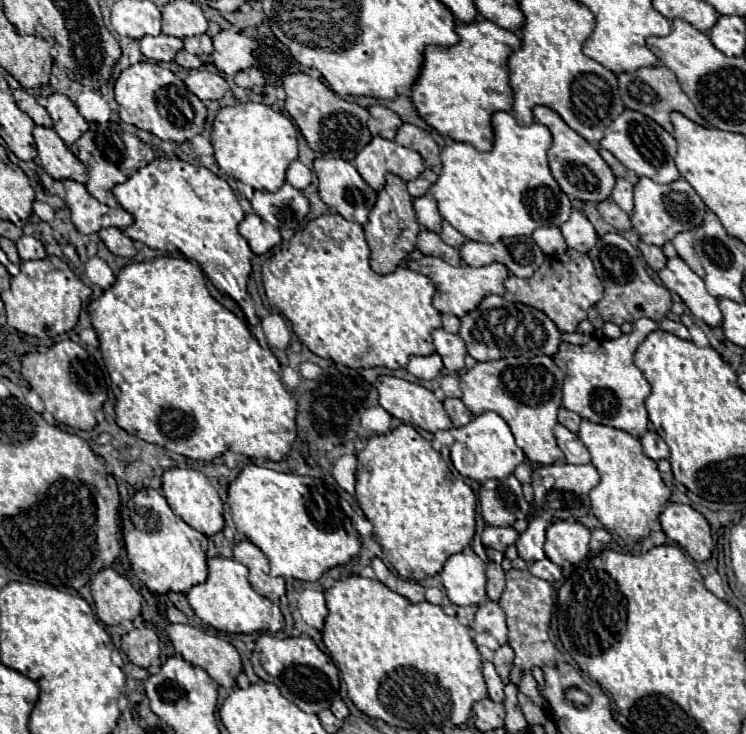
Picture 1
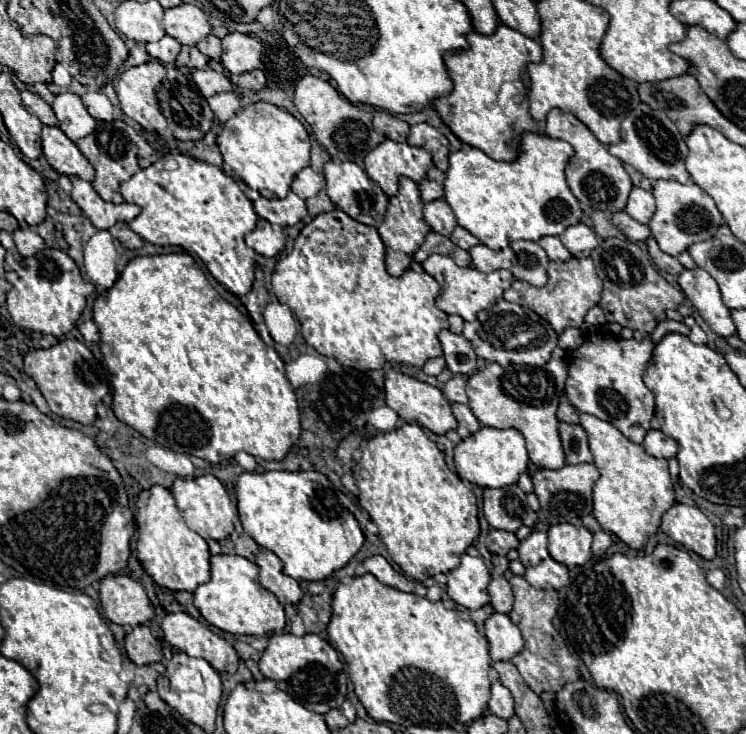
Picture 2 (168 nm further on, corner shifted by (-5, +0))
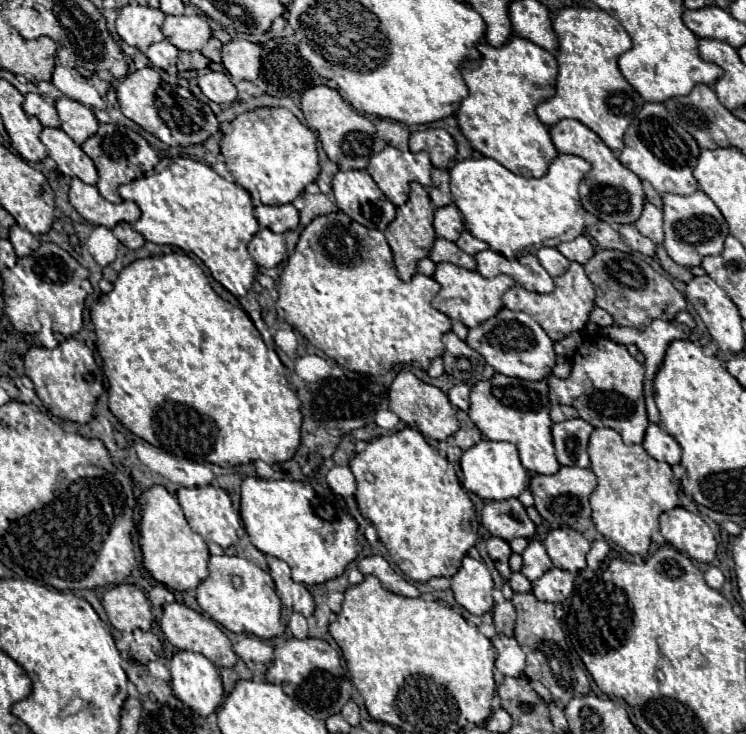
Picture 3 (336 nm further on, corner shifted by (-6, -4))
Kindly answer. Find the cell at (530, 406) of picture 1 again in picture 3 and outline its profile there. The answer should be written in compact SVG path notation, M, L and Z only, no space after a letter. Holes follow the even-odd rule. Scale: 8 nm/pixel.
M494 374L494 378L490 380L482 380L478 382L472 392L470 392L470 420L480 428L482 436L488 440L508 440L512 444L516 444L522 466L534 474L556 474L560 464L554 456L554 444L552 444L552 420L548 414L550 402L548 402L548 386L544 380L540 382L528 382L528 380L520 380L520 378L508 378L502 374Z

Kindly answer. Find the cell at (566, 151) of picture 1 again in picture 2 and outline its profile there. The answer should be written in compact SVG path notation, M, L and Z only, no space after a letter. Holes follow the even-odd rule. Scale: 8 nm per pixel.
M553 108L545 120L545 134L551 138L561 138L573 146L575 154L571 156L565 168L565 176L567 176L567 184L571 192L575 194L575 198L581 202L583 208L593 208L593 210L603 210L603 212L619 212L625 208L627 196L633 188L631 178L625 172L623 162L611 156L607 152L607 146L601 144L583 122L579 122L571 112Z

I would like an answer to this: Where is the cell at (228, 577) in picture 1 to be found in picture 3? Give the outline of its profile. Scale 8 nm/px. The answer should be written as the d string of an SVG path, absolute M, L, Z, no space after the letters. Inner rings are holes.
M210 556L208 578L198 584L198 604L214 622L222 624L230 632L248 632L262 640L270 640L284 634L282 602L276 594L274 580L258 564L240 556Z

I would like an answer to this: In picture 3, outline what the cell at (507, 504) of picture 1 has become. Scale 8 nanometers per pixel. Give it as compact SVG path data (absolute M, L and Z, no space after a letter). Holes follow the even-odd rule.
M516 498L502 502L486 502L482 510L482 526L492 536L506 542L510 542L512 538L530 540L536 532L536 526L528 518L526 508Z

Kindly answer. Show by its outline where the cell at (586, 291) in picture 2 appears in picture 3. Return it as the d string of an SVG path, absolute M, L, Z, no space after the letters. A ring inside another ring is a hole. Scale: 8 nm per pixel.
M572 262L570 268L568 268L562 276L556 276L556 278L554 278L554 284L556 284L556 288L554 288L554 292L550 292L550 294L528 292L528 290L524 290L522 286L516 284L514 288L510 288L510 290L504 294L502 300L504 300L504 306L506 306L508 310L514 310L514 312L522 310L522 312L526 312L528 316L532 316L532 318L544 328L544 332L546 332L554 342L558 342L558 340L566 338L568 334L572 334L572 332L584 330L584 326L586 326L588 318L590 318L590 312L594 310L594 298L596 298L596 294L594 294L592 282L590 282L588 276L584 274L582 264L576 264L576 262Z

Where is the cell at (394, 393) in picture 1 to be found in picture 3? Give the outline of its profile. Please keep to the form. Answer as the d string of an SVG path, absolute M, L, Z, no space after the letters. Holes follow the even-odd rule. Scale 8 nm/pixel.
M400 370L398 372L398 376L394 378L394 382L390 386L388 396L390 396L390 410L402 422L406 422L410 428L422 432L430 440L446 440L458 430L456 410L452 408L448 396L440 388L418 380L410 370Z

